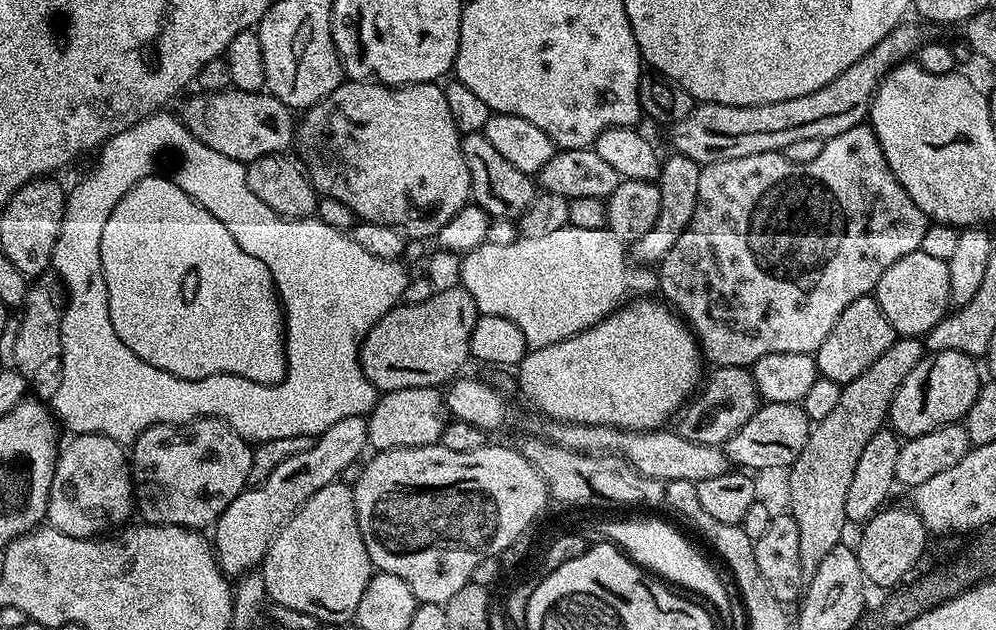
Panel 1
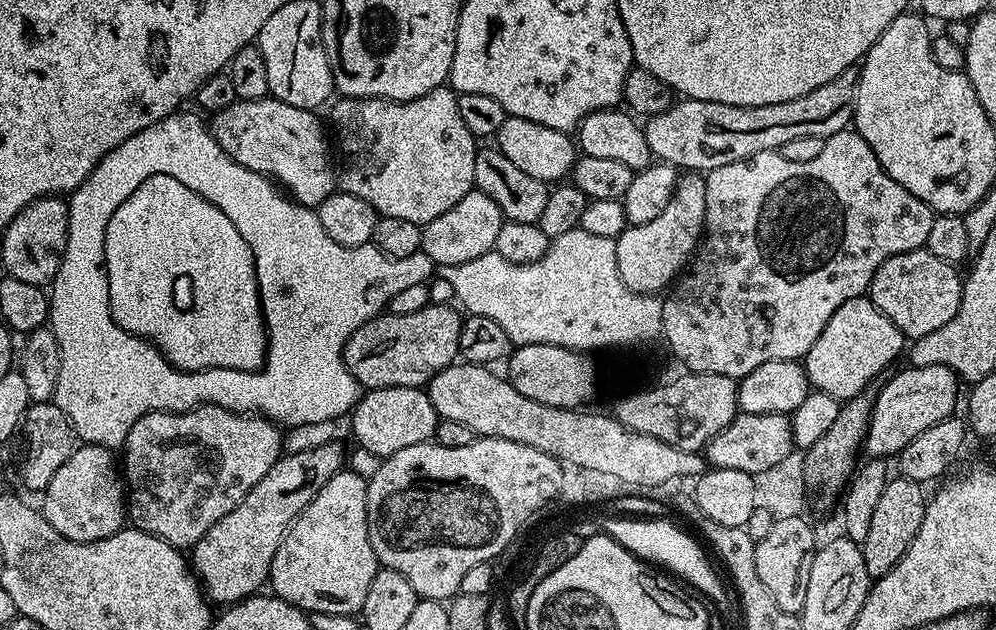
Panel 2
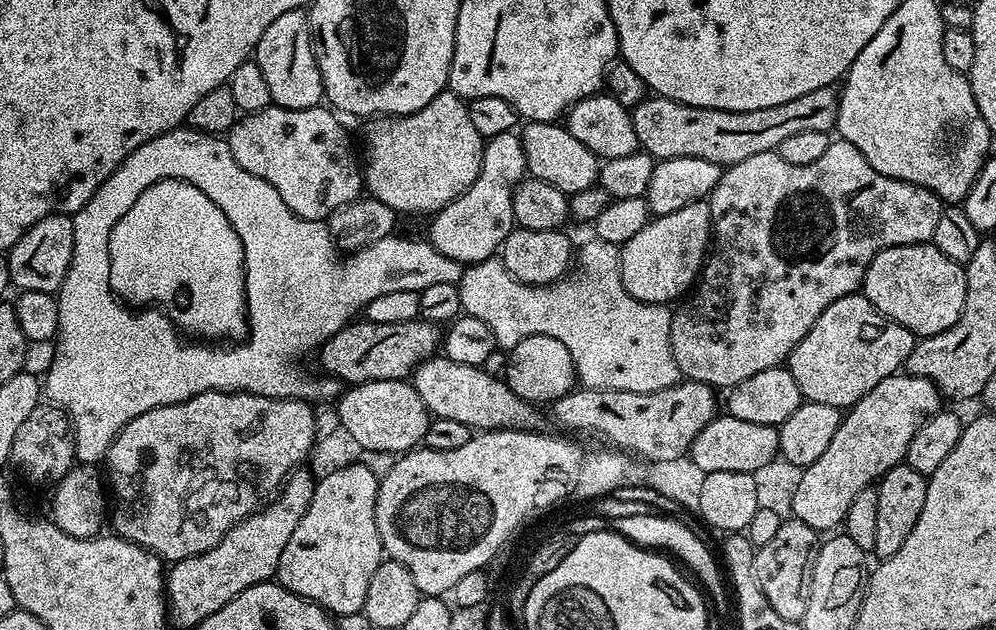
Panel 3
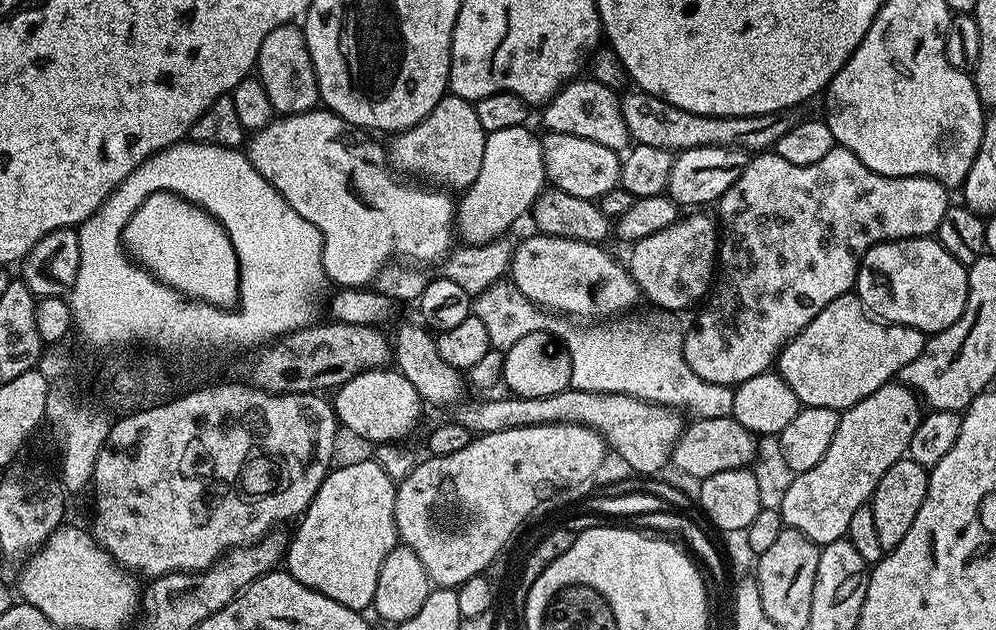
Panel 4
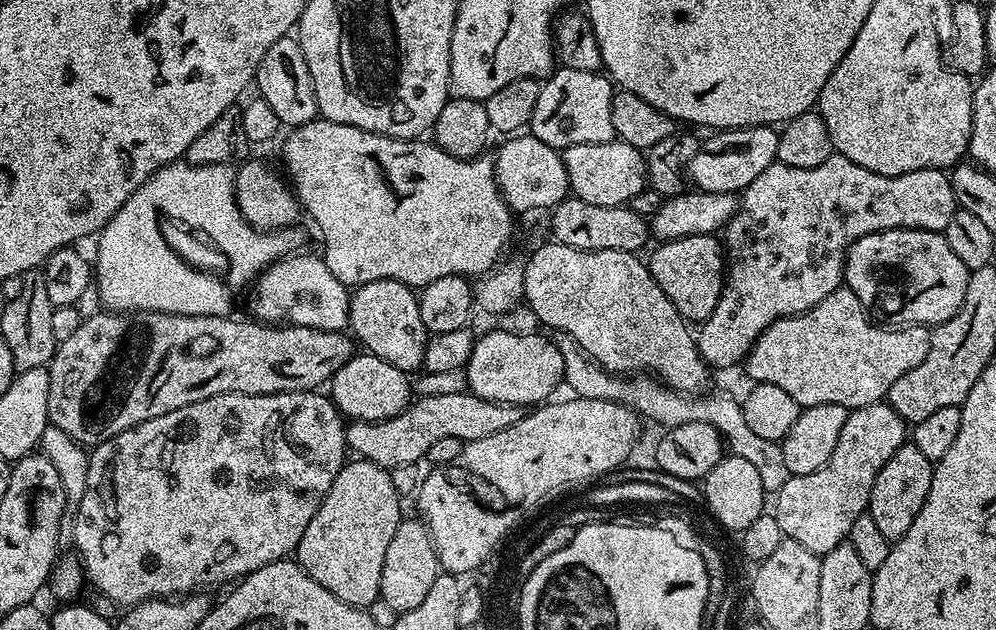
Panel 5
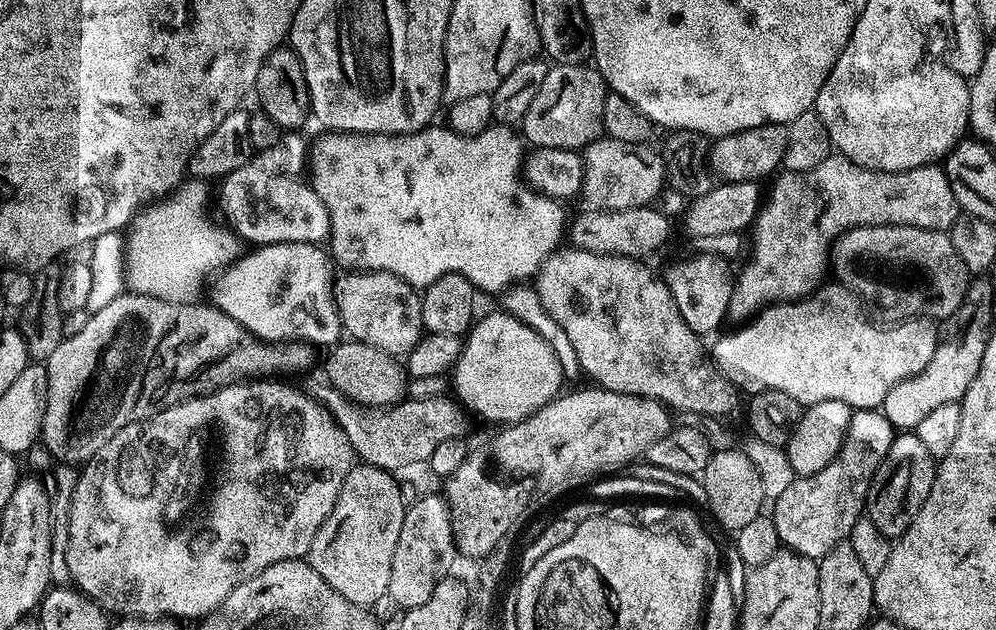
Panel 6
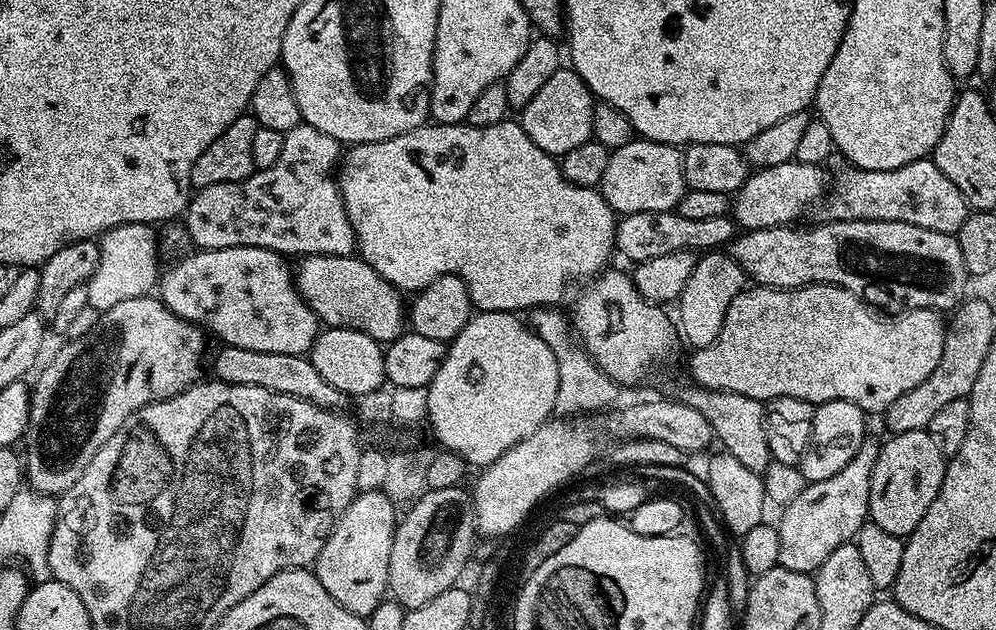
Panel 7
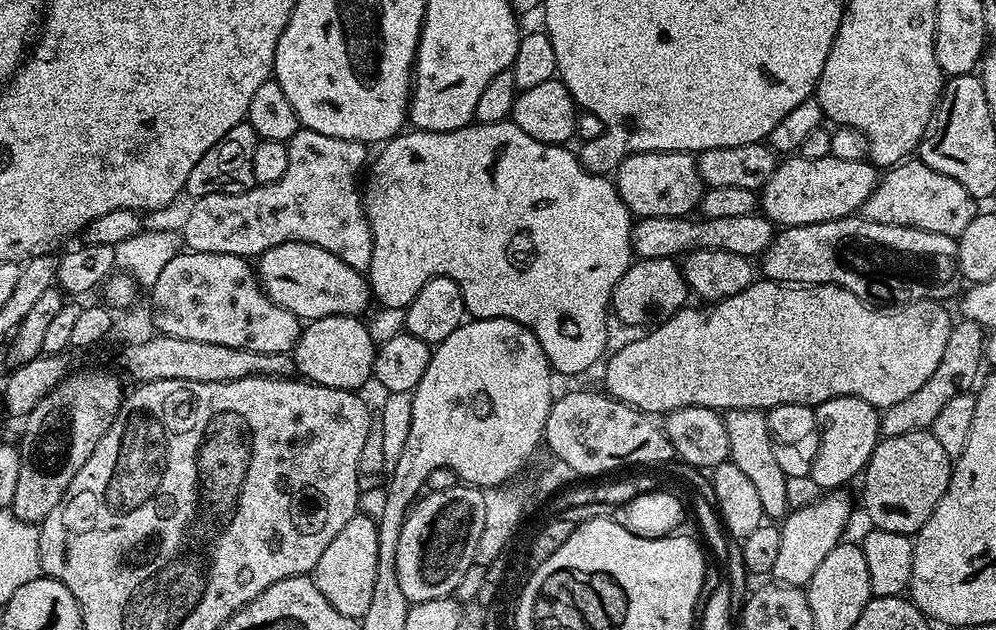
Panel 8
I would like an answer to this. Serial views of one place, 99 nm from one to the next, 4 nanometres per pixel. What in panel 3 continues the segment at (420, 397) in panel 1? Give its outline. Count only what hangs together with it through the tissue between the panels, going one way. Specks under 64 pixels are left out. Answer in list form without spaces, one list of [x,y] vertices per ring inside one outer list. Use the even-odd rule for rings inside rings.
[[[375,380],[365,384],[353,384],[347,391],[344,397],[339,397],[340,427],[344,432],[348,431],[349,438],[358,447],[365,448],[368,452],[403,454],[423,445],[424,435],[430,423],[430,413],[422,398],[418,398],[418,390],[408,380]]]

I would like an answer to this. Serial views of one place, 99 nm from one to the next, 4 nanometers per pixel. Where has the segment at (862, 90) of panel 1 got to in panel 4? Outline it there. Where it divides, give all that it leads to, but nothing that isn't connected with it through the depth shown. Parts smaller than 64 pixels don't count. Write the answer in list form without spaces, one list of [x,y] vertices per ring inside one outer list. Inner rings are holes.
[[[631,90],[620,96],[622,118],[626,122],[629,137],[636,144],[667,148],[679,154],[691,148],[714,146],[715,148],[742,148],[745,150],[768,150],[790,130],[794,120],[788,114],[771,116],[707,116],[682,110],[670,102],[648,92]]]

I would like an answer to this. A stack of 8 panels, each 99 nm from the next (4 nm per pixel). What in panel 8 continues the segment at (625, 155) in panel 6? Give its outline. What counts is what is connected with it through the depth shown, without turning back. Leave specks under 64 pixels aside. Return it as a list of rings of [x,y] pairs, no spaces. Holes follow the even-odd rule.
[[[632,152],[615,165],[614,183],[633,217],[688,216],[695,213],[704,196],[705,182],[698,174],[691,152]]]

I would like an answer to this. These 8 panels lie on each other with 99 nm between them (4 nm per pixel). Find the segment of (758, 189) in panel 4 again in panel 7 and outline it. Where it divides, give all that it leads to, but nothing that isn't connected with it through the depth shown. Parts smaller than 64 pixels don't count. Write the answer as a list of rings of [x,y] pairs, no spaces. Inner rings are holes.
[[[930,158],[910,162],[906,166],[898,166],[898,170],[862,170],[851,166],[844,169],[836,176],[836,181],[831,181],[830,187],[825,191],[819,201],[819,219],[829,220],[901,220],[910,222],[910,226],[922,226],[926,230],[938,230],[949,234],[956,233],[966,222],[970,211],[966,198],[962,198],[962,190],[938,170],[938,166]]]

